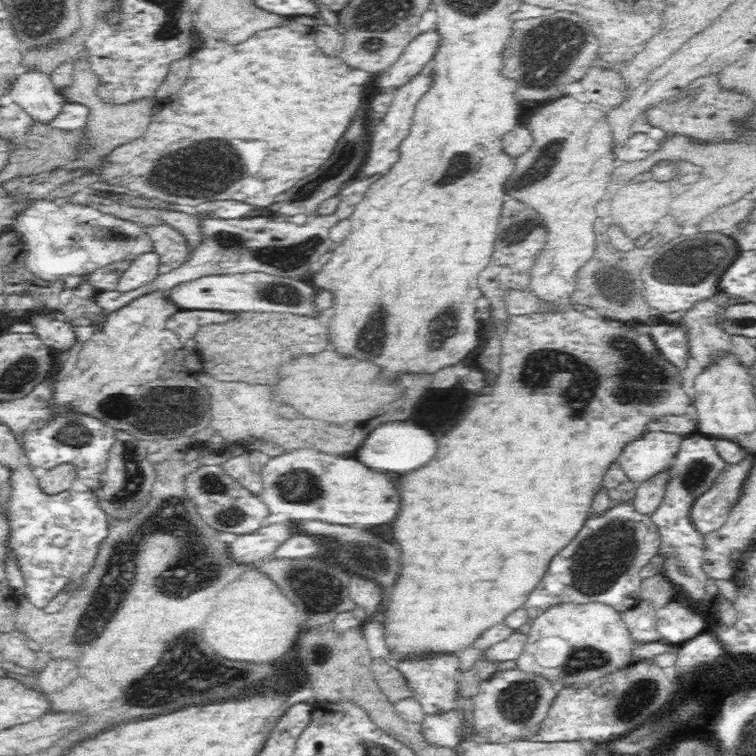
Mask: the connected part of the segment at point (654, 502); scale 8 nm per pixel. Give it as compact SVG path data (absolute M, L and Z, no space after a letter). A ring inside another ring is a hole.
M671 466L662 470L652 478L637 483L634 507L644 514L652 514L658 510L666 494L667 484L671 477Z

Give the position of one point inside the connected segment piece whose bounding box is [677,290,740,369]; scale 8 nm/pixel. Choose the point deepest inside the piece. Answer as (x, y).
(702, 323)

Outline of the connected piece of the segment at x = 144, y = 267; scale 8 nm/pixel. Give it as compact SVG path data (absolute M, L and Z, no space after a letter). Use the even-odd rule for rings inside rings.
M154 252L136 258L122 273L120 280L118 280L117 291L130 292L138 290L149 282L156 280L160 275L158 273L160 264L159 257Z

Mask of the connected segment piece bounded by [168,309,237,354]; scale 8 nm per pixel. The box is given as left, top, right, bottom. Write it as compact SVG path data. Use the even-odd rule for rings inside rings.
M181 309L178 314L170 316L168 328L176 332L181 346L186 352L197 353L194 334L204 324L224 324L228 320L235 320L237 313L222 312L221 310L186 310Z

